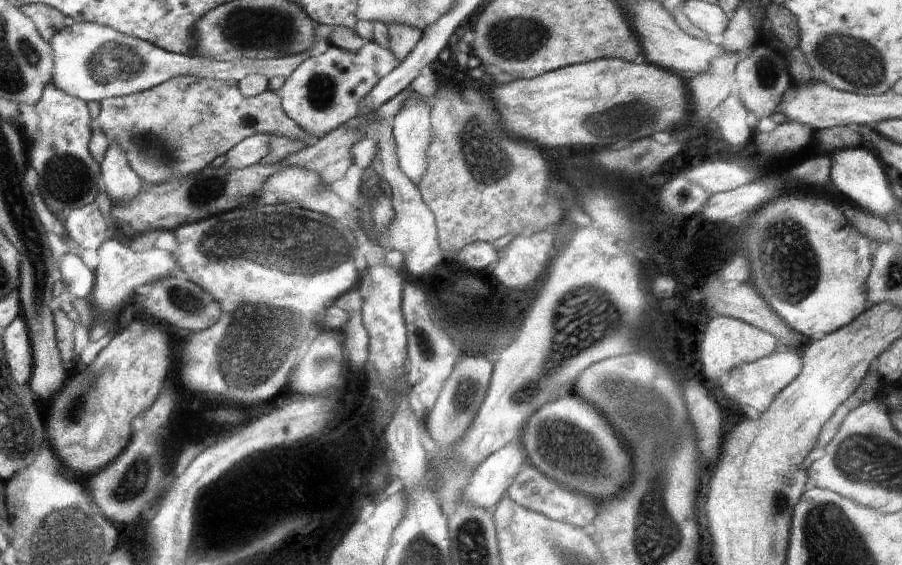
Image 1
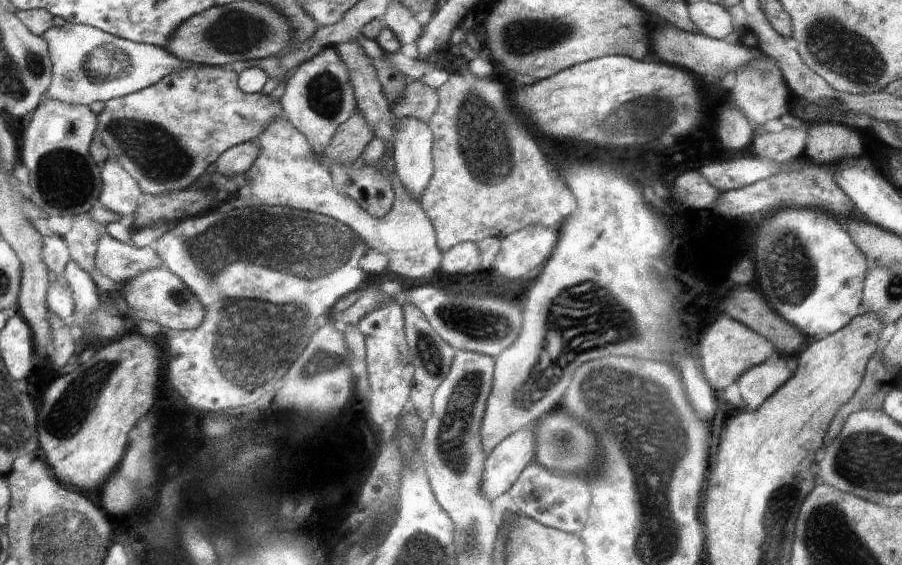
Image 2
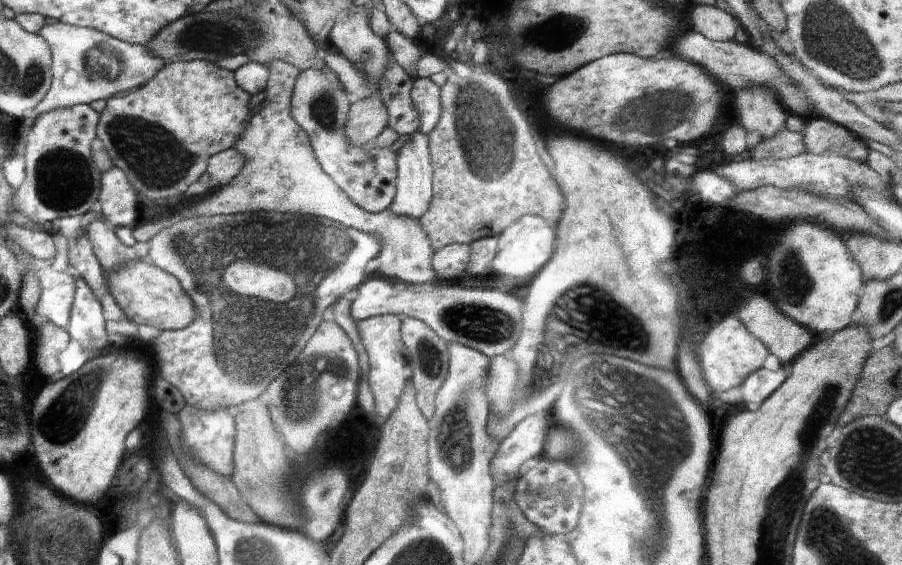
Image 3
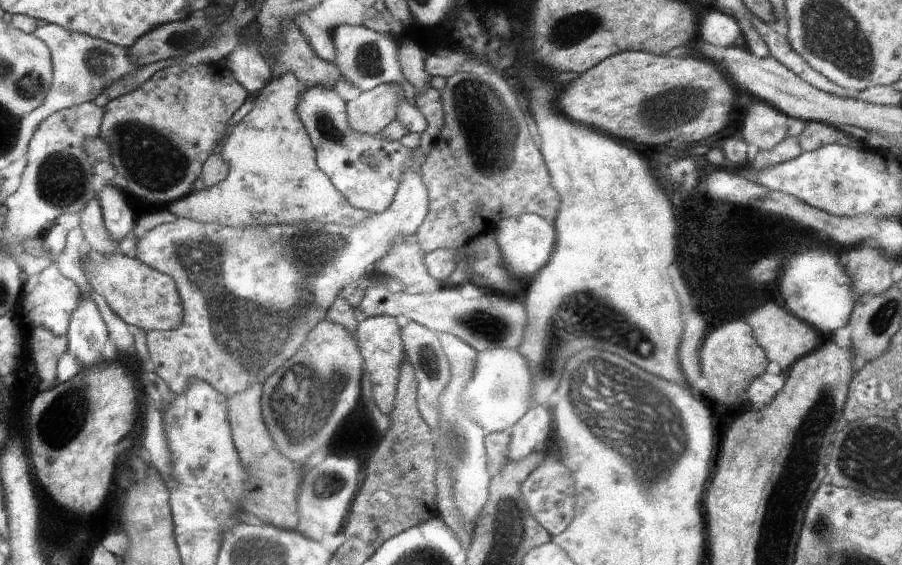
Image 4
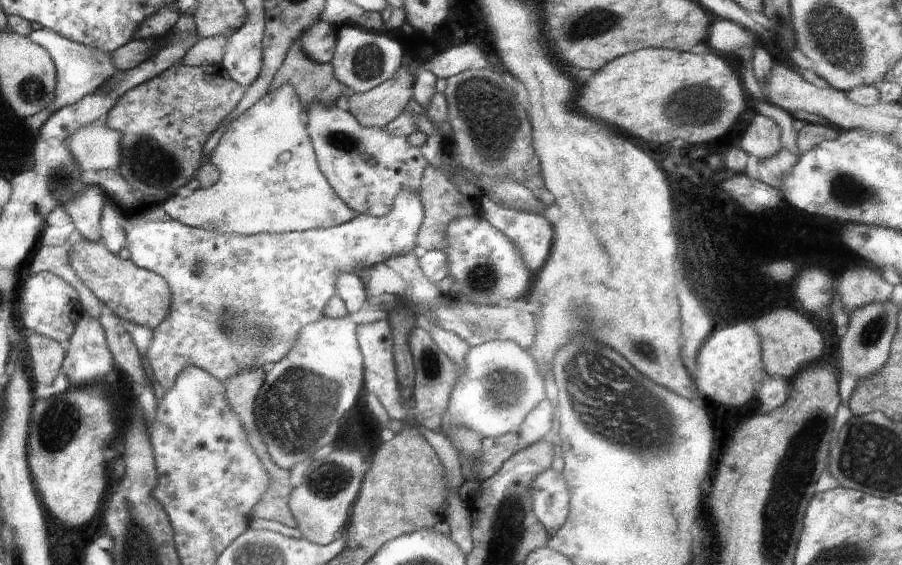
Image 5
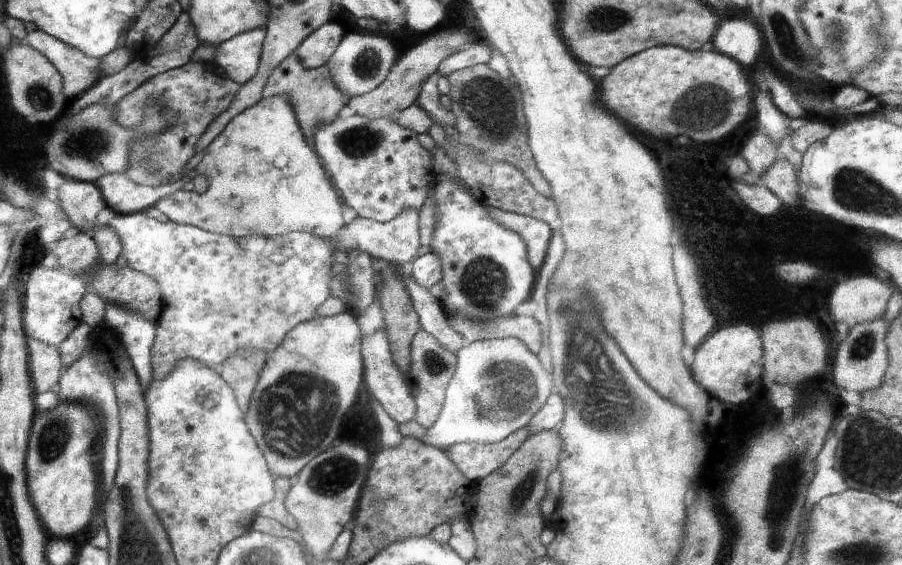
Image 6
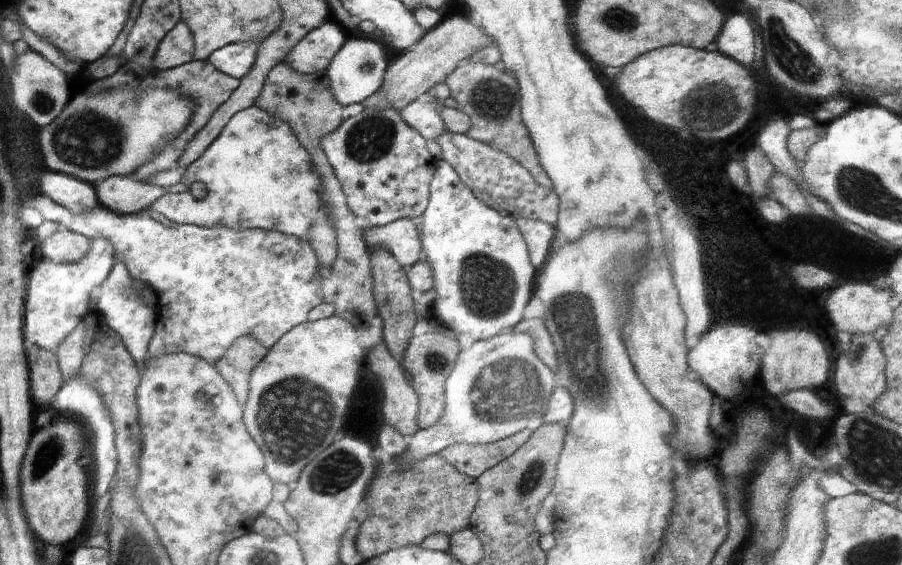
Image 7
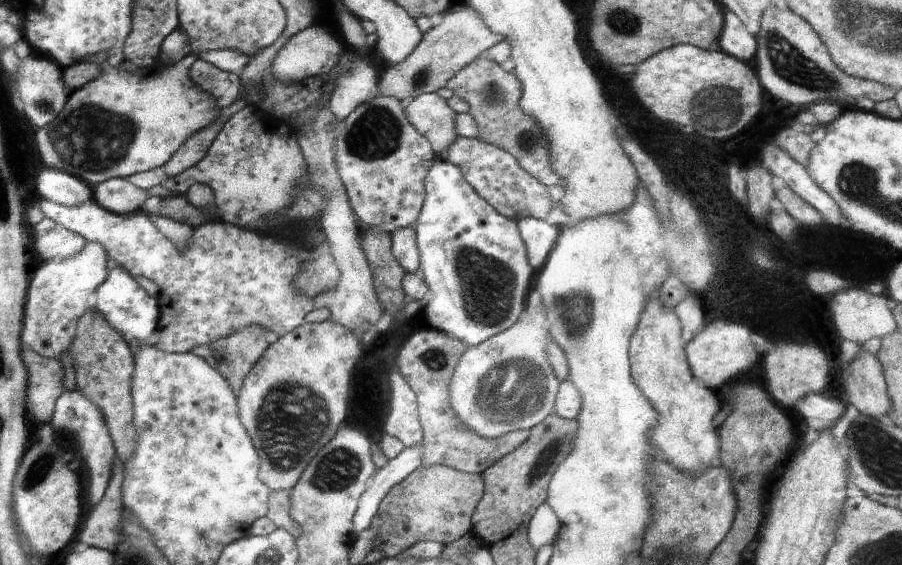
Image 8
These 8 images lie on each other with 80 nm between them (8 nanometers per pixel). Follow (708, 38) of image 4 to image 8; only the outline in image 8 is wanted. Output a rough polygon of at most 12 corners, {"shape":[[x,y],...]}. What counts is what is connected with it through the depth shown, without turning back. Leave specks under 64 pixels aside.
{"shape":[[726,7],[719,51],[752,60],[755,38]]}

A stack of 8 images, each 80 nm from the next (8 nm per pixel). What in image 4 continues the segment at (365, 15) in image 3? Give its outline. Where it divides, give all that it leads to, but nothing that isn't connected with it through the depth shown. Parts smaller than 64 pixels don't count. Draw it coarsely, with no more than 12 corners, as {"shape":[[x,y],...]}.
{"shape":[[333,31],[334,64],[358,91],[405,82],[393,35]]}

